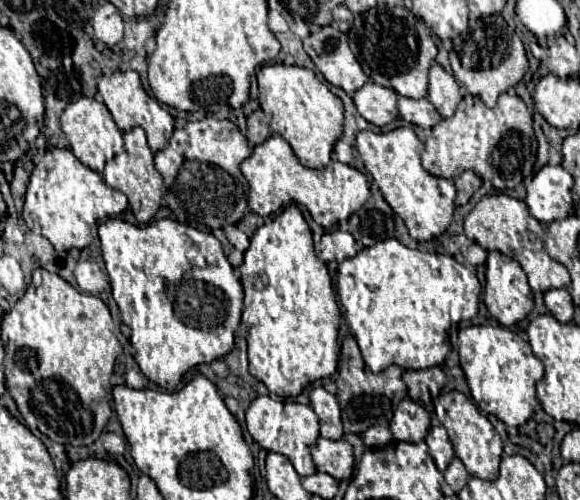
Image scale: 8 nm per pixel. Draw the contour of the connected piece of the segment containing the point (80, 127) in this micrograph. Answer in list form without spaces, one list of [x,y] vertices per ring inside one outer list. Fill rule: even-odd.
[[[80,97],[74,103],[68,103],[66,109],[60,115],[62,131],[70,141],[72,153],[90,169],[102,173],[104,165],[108,159],[123,151],[123,133],[116,127],[108,107],[96,99],[90,97]]]

